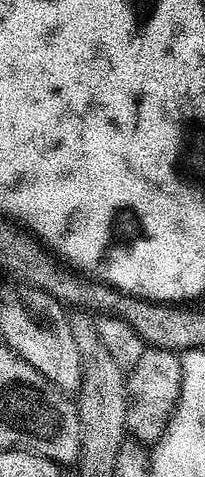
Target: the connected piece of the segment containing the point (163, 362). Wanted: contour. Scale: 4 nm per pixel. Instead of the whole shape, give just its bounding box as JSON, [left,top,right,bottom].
[127,349,184,444]

